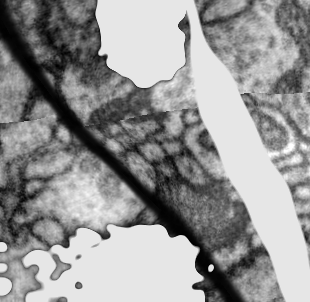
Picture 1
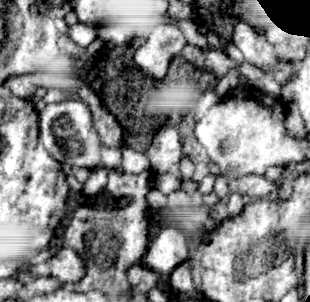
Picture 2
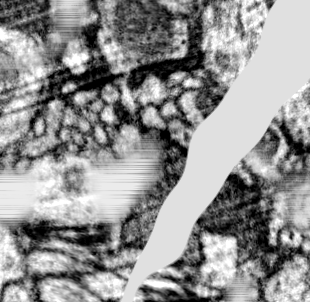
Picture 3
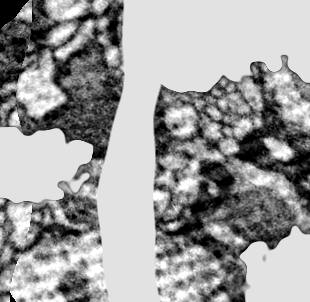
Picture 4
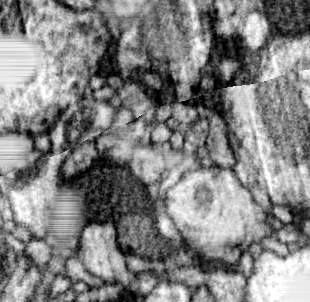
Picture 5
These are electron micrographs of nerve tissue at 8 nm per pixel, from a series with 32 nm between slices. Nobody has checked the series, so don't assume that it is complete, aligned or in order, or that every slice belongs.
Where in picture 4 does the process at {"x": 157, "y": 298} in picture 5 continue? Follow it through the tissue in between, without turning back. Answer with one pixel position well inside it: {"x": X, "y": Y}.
{"x": 70, "y": 4}

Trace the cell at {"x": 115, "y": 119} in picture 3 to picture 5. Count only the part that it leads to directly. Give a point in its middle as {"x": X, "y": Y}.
{"x": 161, "y": 135}

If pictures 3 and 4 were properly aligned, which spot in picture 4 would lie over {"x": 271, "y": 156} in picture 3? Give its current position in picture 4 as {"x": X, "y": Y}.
{"x": 65, "y": 204}

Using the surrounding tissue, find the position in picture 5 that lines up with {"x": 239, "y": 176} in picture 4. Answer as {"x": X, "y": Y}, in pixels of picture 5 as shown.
{"x": 178, "y": 77}

